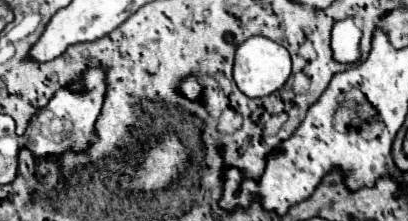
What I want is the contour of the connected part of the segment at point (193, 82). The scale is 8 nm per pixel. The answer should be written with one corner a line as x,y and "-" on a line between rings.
188,75
182,79
178,93
182,93
184,97
188,97
194,103
202,103
204,101
204,85
200,83
200,79
196,75

